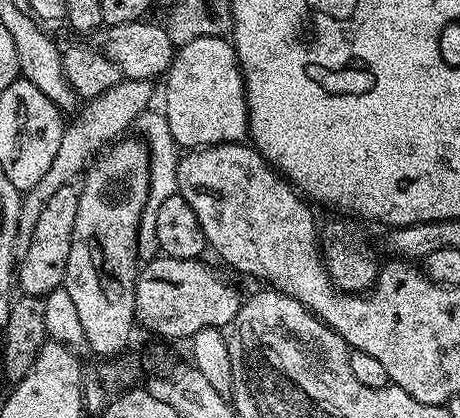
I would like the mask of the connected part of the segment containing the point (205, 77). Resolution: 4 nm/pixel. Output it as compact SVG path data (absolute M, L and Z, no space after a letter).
M225 36L213 38L193 38L185 46L177 49L171 67L165 73L167 97L164 98L165 115L169 131L178 147L183 150L208 148L214 144L237 144L248 135L247 91L243 88L243 71L239 68L239 59L235 45Z

